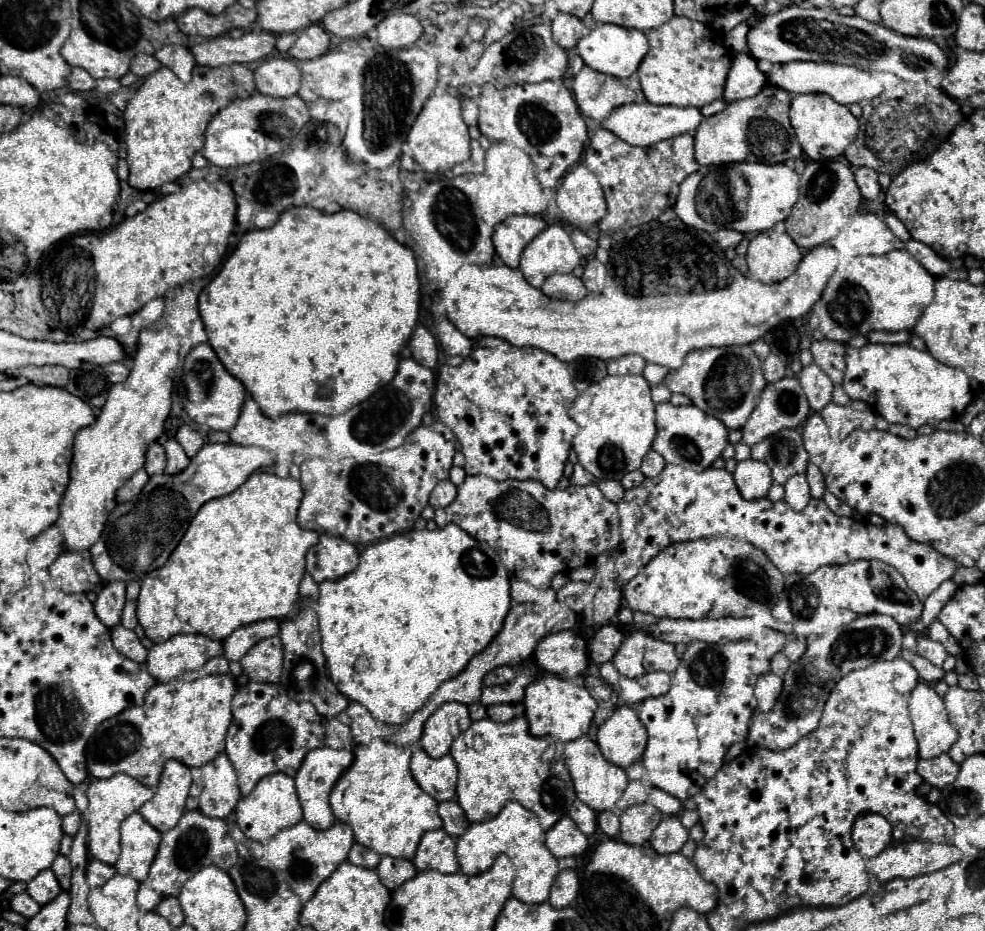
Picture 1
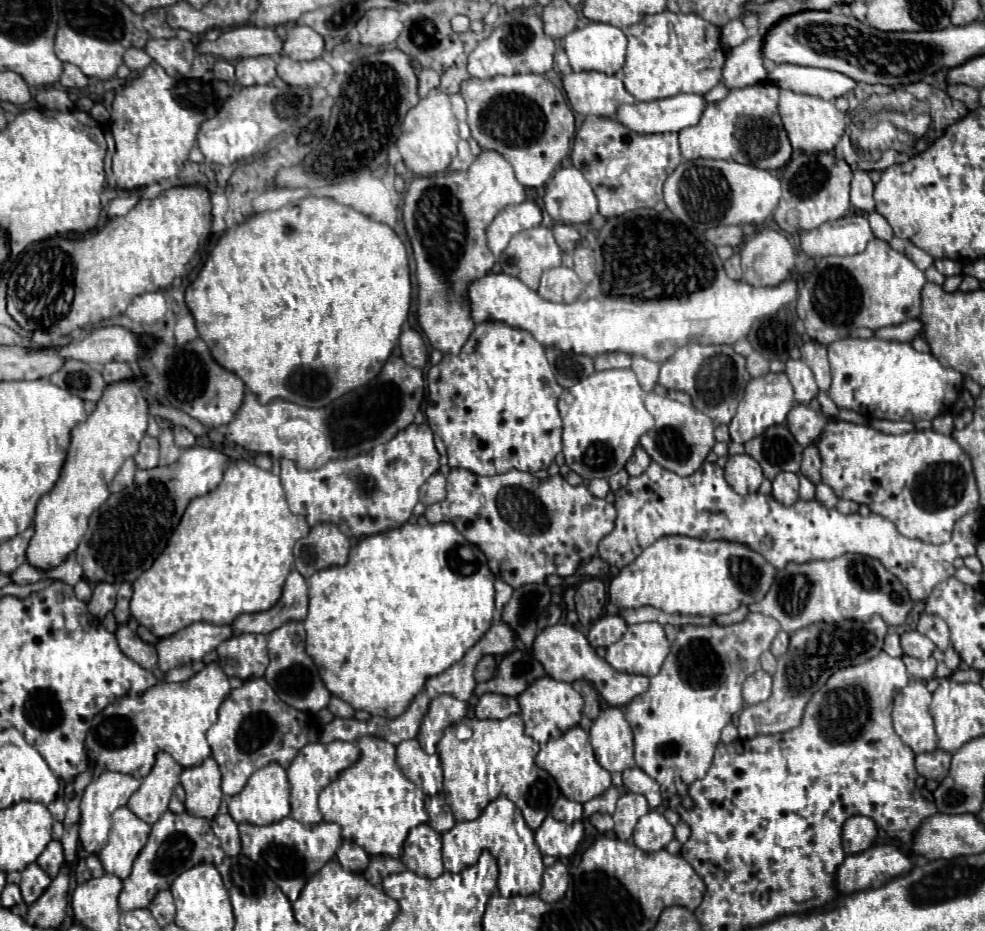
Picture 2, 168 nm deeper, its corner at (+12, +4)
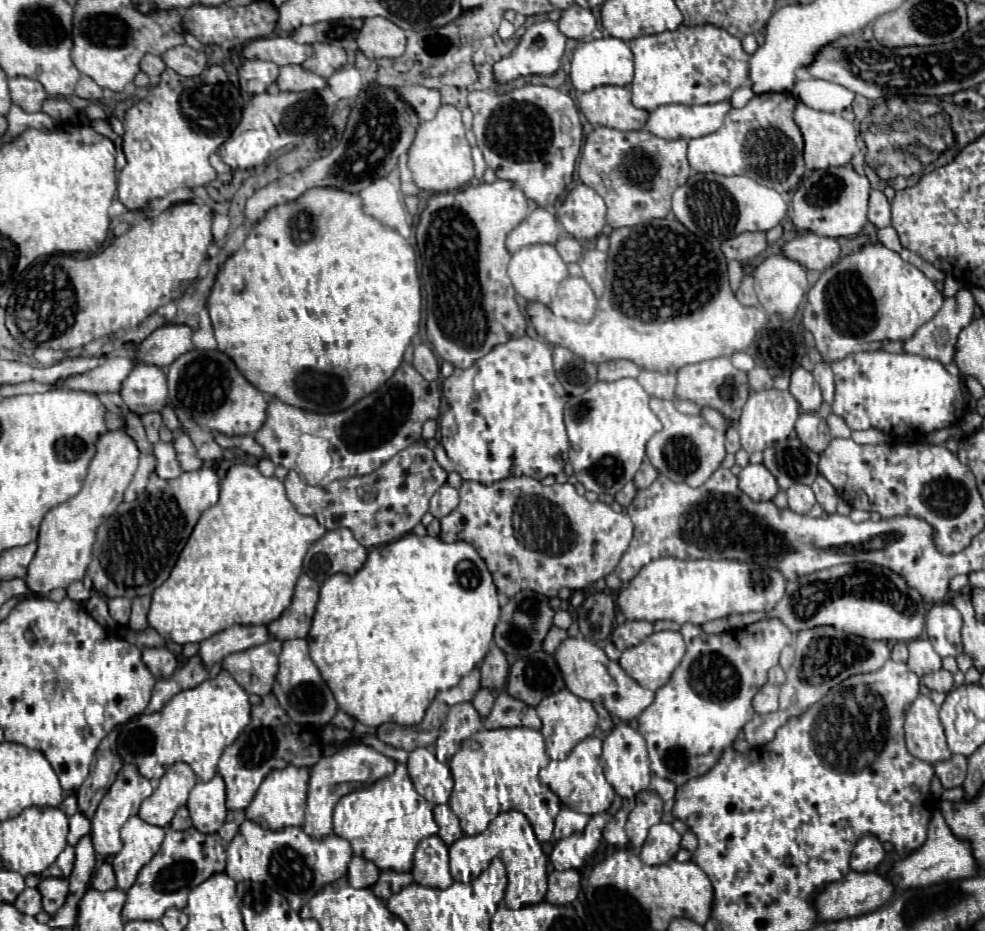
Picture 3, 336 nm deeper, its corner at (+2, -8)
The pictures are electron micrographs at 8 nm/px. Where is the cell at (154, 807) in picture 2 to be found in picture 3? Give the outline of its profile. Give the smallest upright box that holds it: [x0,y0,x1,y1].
[138,763,196,827]

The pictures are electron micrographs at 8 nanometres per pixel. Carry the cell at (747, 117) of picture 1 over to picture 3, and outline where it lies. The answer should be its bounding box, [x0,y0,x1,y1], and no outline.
[688,93,806,193]

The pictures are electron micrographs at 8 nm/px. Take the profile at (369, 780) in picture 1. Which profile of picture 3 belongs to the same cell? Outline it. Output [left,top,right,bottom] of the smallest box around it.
[334,763,438,871]

